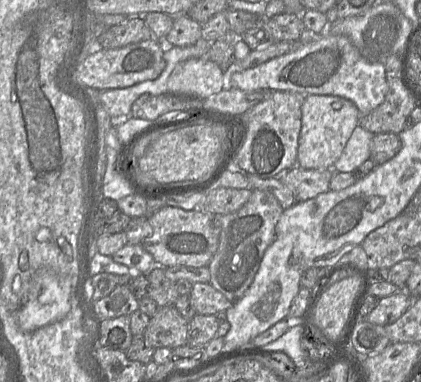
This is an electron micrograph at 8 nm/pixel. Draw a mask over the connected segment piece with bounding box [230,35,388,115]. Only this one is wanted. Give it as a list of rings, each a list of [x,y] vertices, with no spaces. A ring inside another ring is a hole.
[[[324,35],[294,51],[275,57],[255,67],[235,72],[230,87],[245,92],[284,91],[302,95],[334,95],[352,101],[360,115],[367,115],[383,103],[387,91],[383,63],[367,61],[347,36]]]

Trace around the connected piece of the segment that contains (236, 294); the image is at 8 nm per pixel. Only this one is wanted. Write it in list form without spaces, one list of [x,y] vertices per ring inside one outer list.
[[[254,189],[249,200],[236,212],[212,216],[219,239],[207,265],[209,283],[232,303],[243,297],[253,282],[266,249],[275,239],[275,227],[283,210],[273,194]]]

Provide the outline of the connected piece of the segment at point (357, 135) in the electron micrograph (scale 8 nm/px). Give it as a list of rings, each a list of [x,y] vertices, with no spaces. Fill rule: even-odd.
[[[359,124],[353,130],[346,146],[334,163],[334,172],[353,172],[363,162],[370,159],[371,141],[375,134],[364,129]]]

